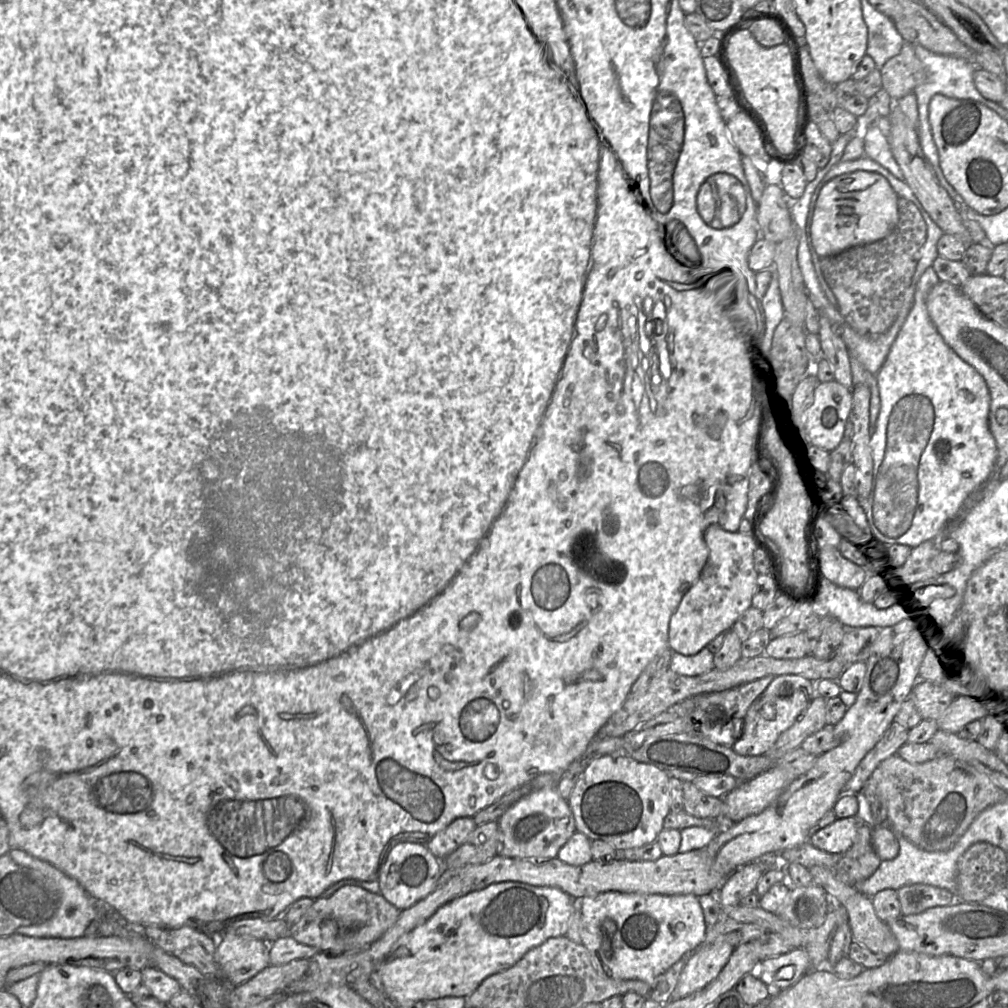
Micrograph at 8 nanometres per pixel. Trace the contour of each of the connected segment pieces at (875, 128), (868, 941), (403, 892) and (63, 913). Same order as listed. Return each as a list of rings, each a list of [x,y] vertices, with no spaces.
[[[888,118],[885,121],[871,123],[864,135],[864,155],[886,168],[897,179],[905,180],[888,143],[888,133]]]
[[[813,866],[809,869],[813,883],[819,886],[832,900],[833,904],[839,904],[847,913],[847,921],[853,940],[877,955],[891,957],[900,948],[898,941],[888,925],[882,922],[875,914],[871,898],[859,893],[854,887],[850,887],[837,880],[829,870],[821,866]]]
[[[422,843],[395,844],[381,865],[377,877],[380,894],[400,911],[426,897],[436,886],[443,871],[443,861],[435,857]]]
[[[10,848],[8,855],[19,865],[42,872],[54,883],[59,892],[57,908],[49,919],[36,925],[20,926],[16,929],[15,933],[33,937],[55,938],[77,938],[84,936],[86,928],[98,914],[98,910],[94,906],[96,898],[91,896],[76,879],[65,874],[49,862],[36,858],[18,848]]]

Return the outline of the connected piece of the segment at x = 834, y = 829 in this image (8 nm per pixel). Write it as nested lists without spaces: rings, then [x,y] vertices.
[[[857,817],[841,818],[810,835],[809,842],[828,853],[843,853],[855,842],[859,825]]]

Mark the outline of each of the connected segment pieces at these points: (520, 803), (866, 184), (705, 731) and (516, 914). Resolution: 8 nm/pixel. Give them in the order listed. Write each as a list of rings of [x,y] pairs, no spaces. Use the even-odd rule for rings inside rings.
[[[557,787],[534,790],[513,804],[497,820],[499,826],[497,855],[529,860],[557,857],[560,848],[576,831],[572,810]]]
[[[858,170],[839,175],[821,189],[812,216],[811,238],[819,257],[885,238],[898,222],[898,195],[885,177]]]
[[[768,675],[723,691],[698,694],[697,706],[689,717],[689,723],[684,732],[695,733],[714,743],[733,747],[739,736],[738,728],[740,727],[741,731],[743,719],[750,705],[767,688],[774,677],[775,675]]]
[[[504,881],[472,891],[440,907],[433,916],[403,935],[371,975],[371,982],[397,1005],[442,997],[468,997],[481,982],[515,965],[529,950],[549,938],[565,936],[574,899],[552,886]]]

